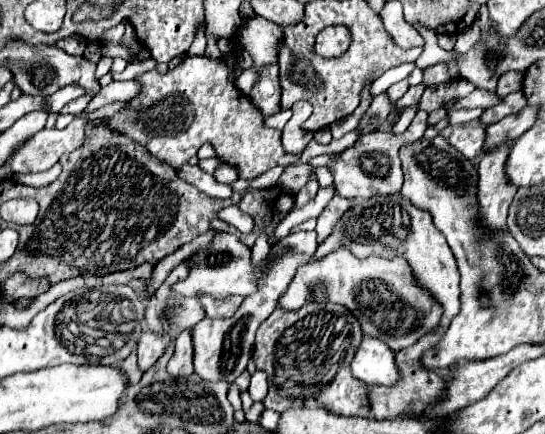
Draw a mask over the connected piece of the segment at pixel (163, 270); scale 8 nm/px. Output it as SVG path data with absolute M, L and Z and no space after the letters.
M205 232L205 234L201 234L197 240L193 240L193 242L189 242L189 244L185 244L183 248L179 248L175 254L171 254L171 256L167 256L167 258L163 258L155 268L153 268L153 274L151 274L151 280L147 280L147 292L149 294L153 294L163 282L165 282L165 278L169 276L169 272L187 256L187 254L191 254L193 250L197 250L197 248L201 248L201 246L205 246L213 236L215 236L217 232Z

